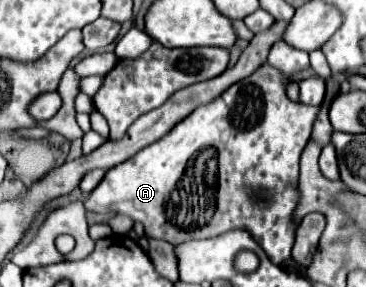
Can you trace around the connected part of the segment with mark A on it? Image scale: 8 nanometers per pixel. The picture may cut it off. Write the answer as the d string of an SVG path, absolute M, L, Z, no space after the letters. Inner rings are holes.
M263 63L253 73L253 77L245 77L243 81L237 81L235 85L231 85L231 89L225 89L223 95L215 97L215 101L211 101L207 105L199 105L199 109L195 109L183 121L179 121L165 137L147 145L145 149L141 149L137 155L133 155L125 163L109 169L105 173L103 181L95 187L95 191L85 195L85 209L93 211L93 213L123 213L123 215L129 215L133 221L141 221L145 225L145 233L149 237L163 239L171 245L179 245L179 243L185 243L185 241L191 241L191 239L209 239L209 237L217 237L217 235L223 235L223 233L233 231L233 229L243 229L243 231L251 233L251 237L263 247L263 251L267 253L271 263L281 265L283 261L287 261L291 257L291 247L293 247L293 239L295 239L295 225L293 225L291 215L293 215L293 209L297 207L297 201L299 201L299 191L297 191L299 157L301 157L301 151L311 137L311 125L315 123L319 110L319 107L315 106L289 103L287 101L287 85L289 83L291 83L291 79L287 75L279 73L279 69ZM255 195L265 195L267 201L255 199Z

